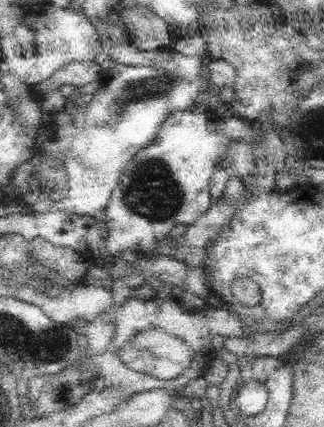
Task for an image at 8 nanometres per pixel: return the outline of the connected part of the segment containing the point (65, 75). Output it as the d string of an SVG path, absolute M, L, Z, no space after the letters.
M93 60L91 62L71 62L69 66L57 70L57 74L53 74L53 78L33 86L33 89L45 96L50 91L59 89L62 84L71 84L74 87L85 86L95 80L97 72L99 72L99 64L95 64Z

